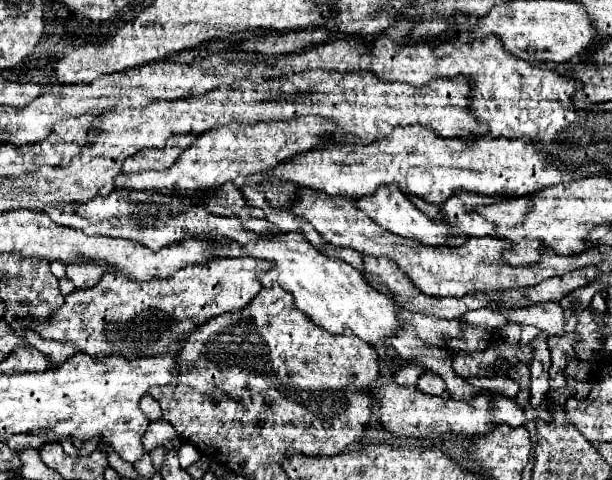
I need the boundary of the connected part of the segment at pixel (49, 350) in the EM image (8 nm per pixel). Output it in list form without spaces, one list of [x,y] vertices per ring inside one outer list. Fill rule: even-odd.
[[[26,331],[26,341],[36,347],[40,353],[44,353],[56,367],[64,363],[64,359],[72,357],[72,353],[76,353],[78,349],[74,345],[62,345],[58,341],[44,341],[42,337],[38,337],[36,333],[32,331]]]

